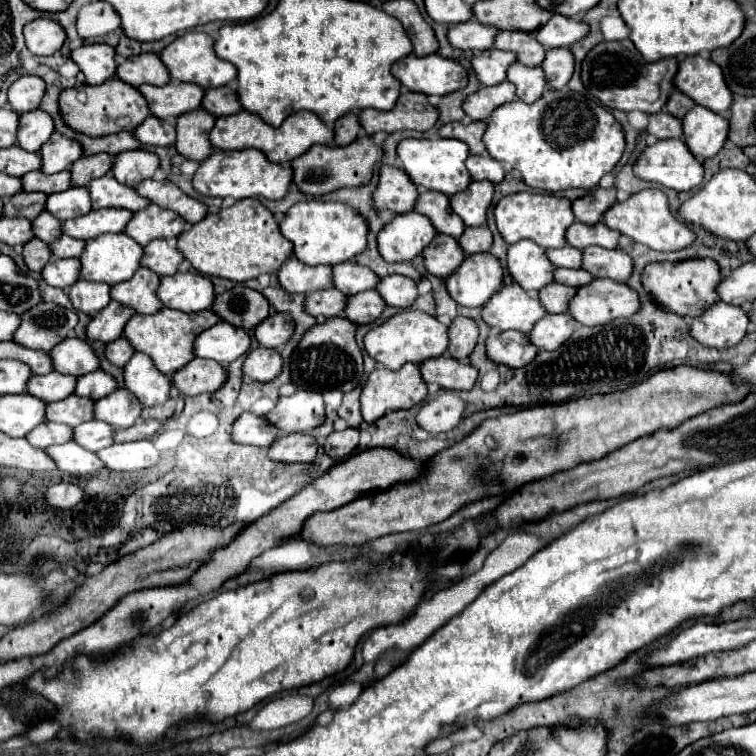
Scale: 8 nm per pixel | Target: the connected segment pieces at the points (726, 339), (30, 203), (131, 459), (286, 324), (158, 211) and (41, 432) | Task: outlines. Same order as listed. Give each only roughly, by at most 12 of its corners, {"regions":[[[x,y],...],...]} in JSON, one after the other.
{"regions":[[[717,302],[689,322],[691,336],[717,350],[739,344],[749,314]],[[19,192],[5,200],[5,216],[35,220],[47,196]],[[151,440],[113,444],[97,452],[117,472],[159,462]],[[275,312],[255,328],[265,348],[281,348],[293,336],[293,318]],[[149,204],[125,232],[145,246],[155,238],[175,238],[187,222],[167,208]],[[53,422],[39,424],[25,436],[45,450],[73,440],[73,428]]]}

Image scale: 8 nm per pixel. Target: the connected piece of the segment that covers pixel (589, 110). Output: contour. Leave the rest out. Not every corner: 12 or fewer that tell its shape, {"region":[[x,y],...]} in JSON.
{"region":[[547,90],[489,118],[489,156],[527,186],[593,190],[625,130],[597,98]]}

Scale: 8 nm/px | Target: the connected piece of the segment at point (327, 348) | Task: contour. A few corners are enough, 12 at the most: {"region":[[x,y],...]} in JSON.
{"region":[[357,324],[309,328],[291,356],[299,388],[349,392],[363,378]]}

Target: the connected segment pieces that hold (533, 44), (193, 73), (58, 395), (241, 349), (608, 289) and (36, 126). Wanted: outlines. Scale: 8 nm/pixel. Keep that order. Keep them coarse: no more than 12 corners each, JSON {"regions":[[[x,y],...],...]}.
{"regions":[[[499,32],[495,48],[511,50],[517,62],[539,66],[545,48],[531,32]],[[187,32],[159,56],[173,80],[217,88],[237,68],[209,34]],[[31,376],[27,392],[41,400],[73,394],[77,376]],[[219,322],[195,340],[195,356],[231,364],[245,356],[251,338]],[[603,278],[577,290],[571,316],[583,326],[629,318],[639,294]],[[41,108],[21,114],[19,146],[39,152],[55,130]]]}

